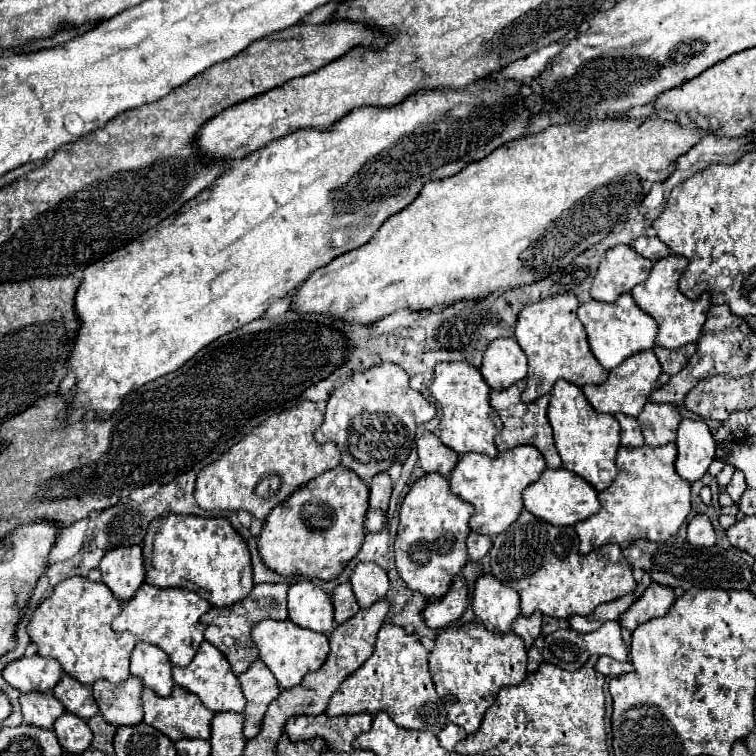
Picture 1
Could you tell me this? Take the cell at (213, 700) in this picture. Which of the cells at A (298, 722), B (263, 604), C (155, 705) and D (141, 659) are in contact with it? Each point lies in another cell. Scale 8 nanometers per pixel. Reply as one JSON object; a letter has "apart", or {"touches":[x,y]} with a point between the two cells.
{"A":"apart","B":{"touches":[223,655]},"C":{"touches":[196,696]},"D":{"touches":[172,675]}}

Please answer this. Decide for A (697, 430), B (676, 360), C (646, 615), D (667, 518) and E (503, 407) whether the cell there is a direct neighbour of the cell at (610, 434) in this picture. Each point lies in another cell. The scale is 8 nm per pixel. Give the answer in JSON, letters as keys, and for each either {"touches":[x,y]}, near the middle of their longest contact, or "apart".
{"A":"apart","B":"apart","C":"apart","D":{"touches":[616,473]},"E":{"touches":[552,431]}}

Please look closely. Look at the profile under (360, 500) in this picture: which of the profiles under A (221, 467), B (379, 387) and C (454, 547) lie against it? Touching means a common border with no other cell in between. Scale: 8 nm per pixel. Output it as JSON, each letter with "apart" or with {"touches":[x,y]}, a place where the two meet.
{"A":{"touches":[298,488]},"B":{"touches":[355,473]},"C":"apart"}

